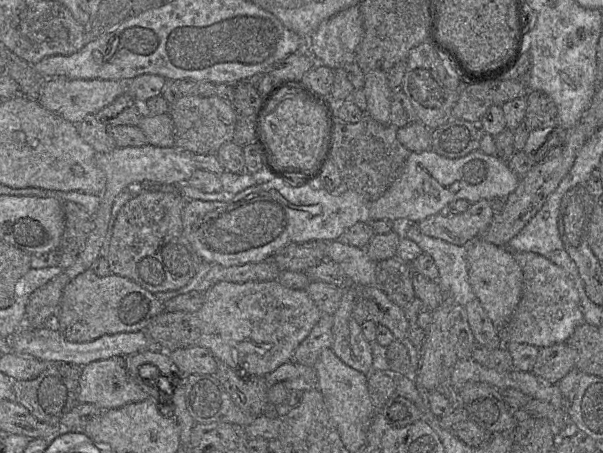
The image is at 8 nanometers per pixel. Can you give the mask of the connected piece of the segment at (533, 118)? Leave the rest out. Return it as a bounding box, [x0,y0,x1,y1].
[523,90,557,129]

